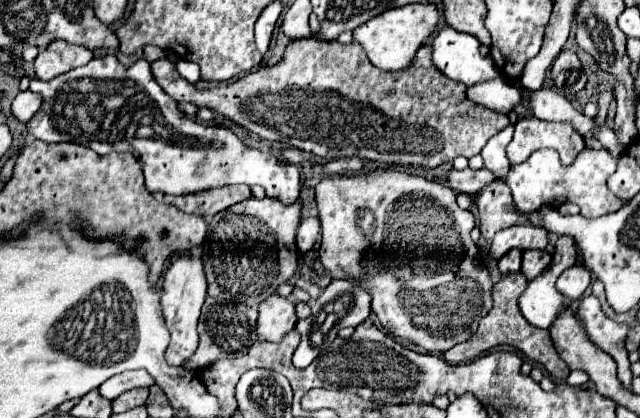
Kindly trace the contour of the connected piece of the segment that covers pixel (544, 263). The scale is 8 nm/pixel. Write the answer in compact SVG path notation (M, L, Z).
M527 250L527 252L523 252L521 272L525 274L527 280L533 280L549 266L549 262L551 262L551 256L545 250Z

